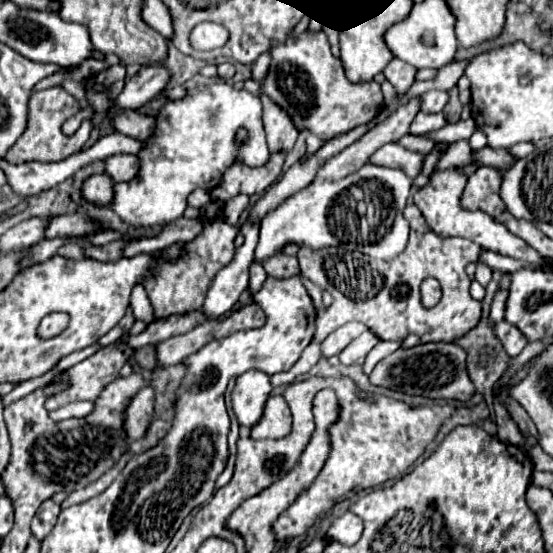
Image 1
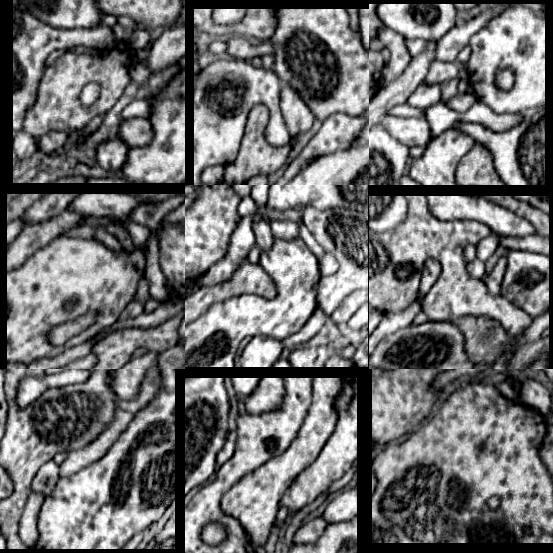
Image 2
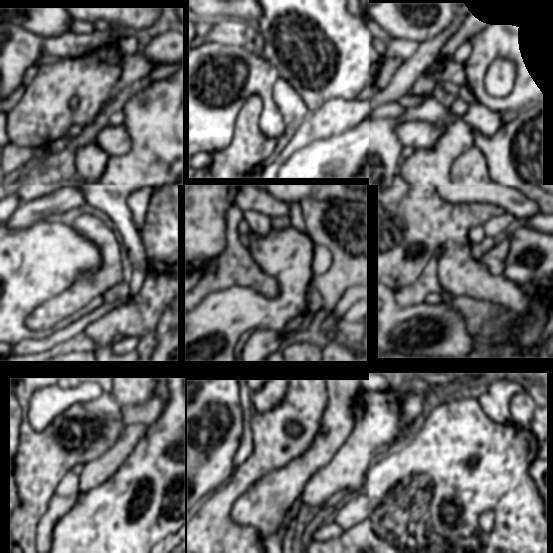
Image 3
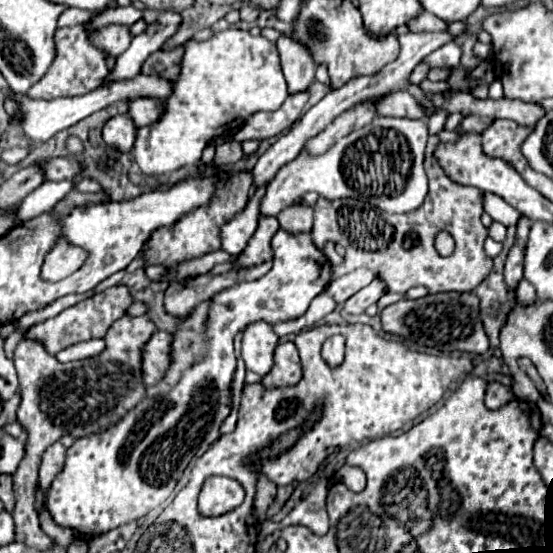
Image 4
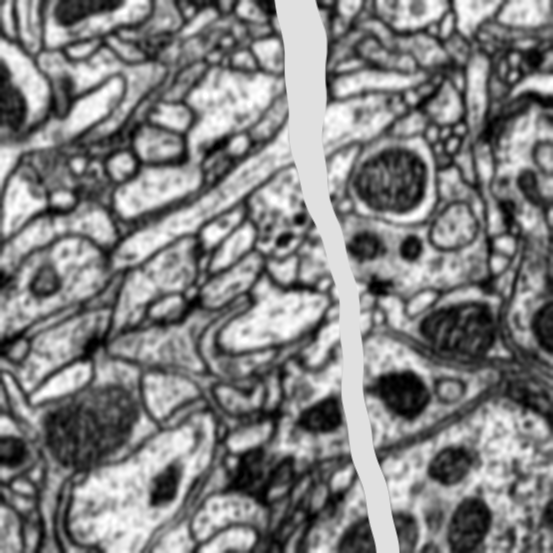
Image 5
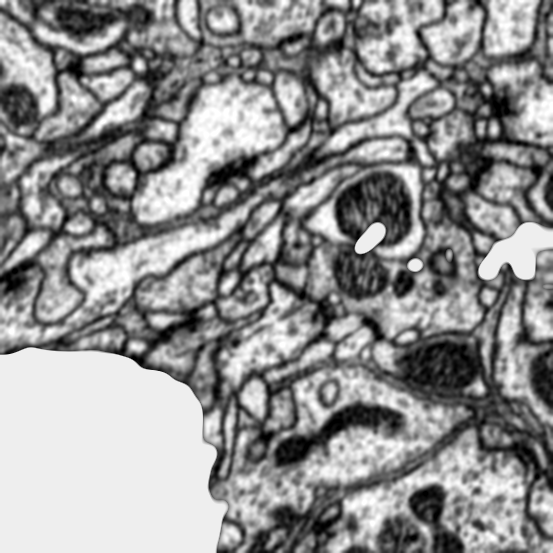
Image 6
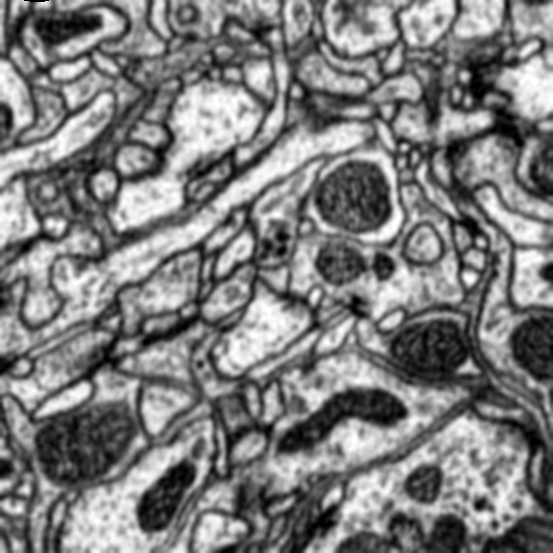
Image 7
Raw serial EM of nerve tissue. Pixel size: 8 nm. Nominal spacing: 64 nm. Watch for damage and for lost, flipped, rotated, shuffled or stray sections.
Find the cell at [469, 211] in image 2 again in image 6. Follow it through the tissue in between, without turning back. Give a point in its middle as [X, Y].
[497, 221]

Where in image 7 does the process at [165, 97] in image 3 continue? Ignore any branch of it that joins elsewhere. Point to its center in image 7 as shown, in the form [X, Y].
[208, 119]

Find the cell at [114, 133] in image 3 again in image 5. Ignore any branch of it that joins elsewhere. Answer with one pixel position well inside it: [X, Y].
[151, 145]

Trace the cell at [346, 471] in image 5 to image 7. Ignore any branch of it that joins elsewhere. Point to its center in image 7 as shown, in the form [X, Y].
[334, 496]

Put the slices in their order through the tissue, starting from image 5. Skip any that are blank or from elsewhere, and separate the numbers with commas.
5, 7, 6, 4, 1, 2, 3

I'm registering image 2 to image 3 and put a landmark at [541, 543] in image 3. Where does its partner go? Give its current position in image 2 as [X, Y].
[550, 528]

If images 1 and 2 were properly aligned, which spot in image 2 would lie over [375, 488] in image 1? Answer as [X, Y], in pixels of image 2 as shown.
[389, 444]

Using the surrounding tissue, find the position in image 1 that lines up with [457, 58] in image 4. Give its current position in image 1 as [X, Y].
[439, 105]

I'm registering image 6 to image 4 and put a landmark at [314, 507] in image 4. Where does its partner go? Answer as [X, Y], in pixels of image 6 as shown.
[307, 552]

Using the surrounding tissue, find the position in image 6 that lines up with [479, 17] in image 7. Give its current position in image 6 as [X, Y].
[513, 38]

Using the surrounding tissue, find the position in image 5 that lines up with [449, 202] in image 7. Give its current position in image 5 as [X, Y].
[485, 186]

